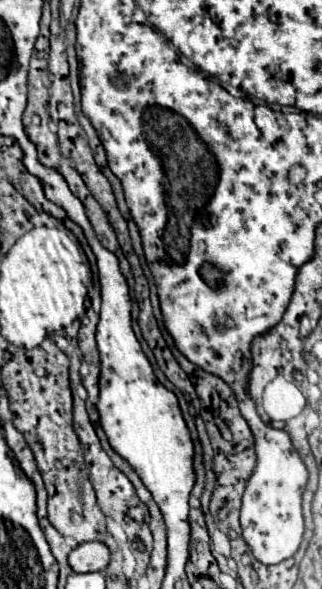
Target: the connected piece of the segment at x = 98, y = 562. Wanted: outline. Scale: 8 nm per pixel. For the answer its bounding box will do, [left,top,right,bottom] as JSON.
[68,543,110,573]

